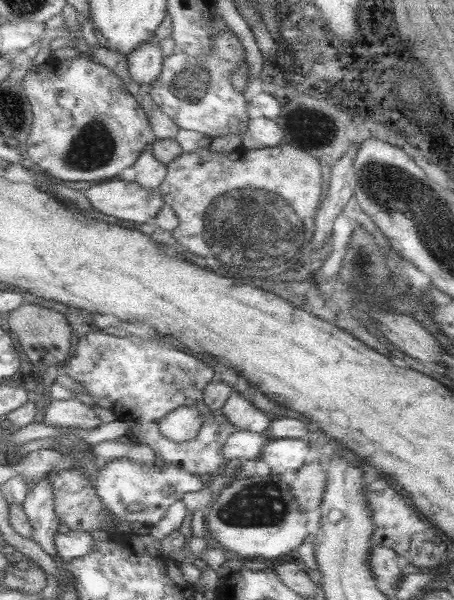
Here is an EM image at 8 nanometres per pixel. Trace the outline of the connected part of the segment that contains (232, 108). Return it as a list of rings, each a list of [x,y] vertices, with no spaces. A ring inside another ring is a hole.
[[[231,29],[221,31],[213,39],[213,51],[205,59],[197,59],[185,53],[173,53],[165,59],[161,77],[147,91],[153,95],[155,103],[171,115],[181,129],[201,131],[207,137],[223,137],[227,133],[245,135],[249,129],[249,113],[255,113],[245,95],[233,85],[235,71],[245,65],[247,47],[241,37]]]

